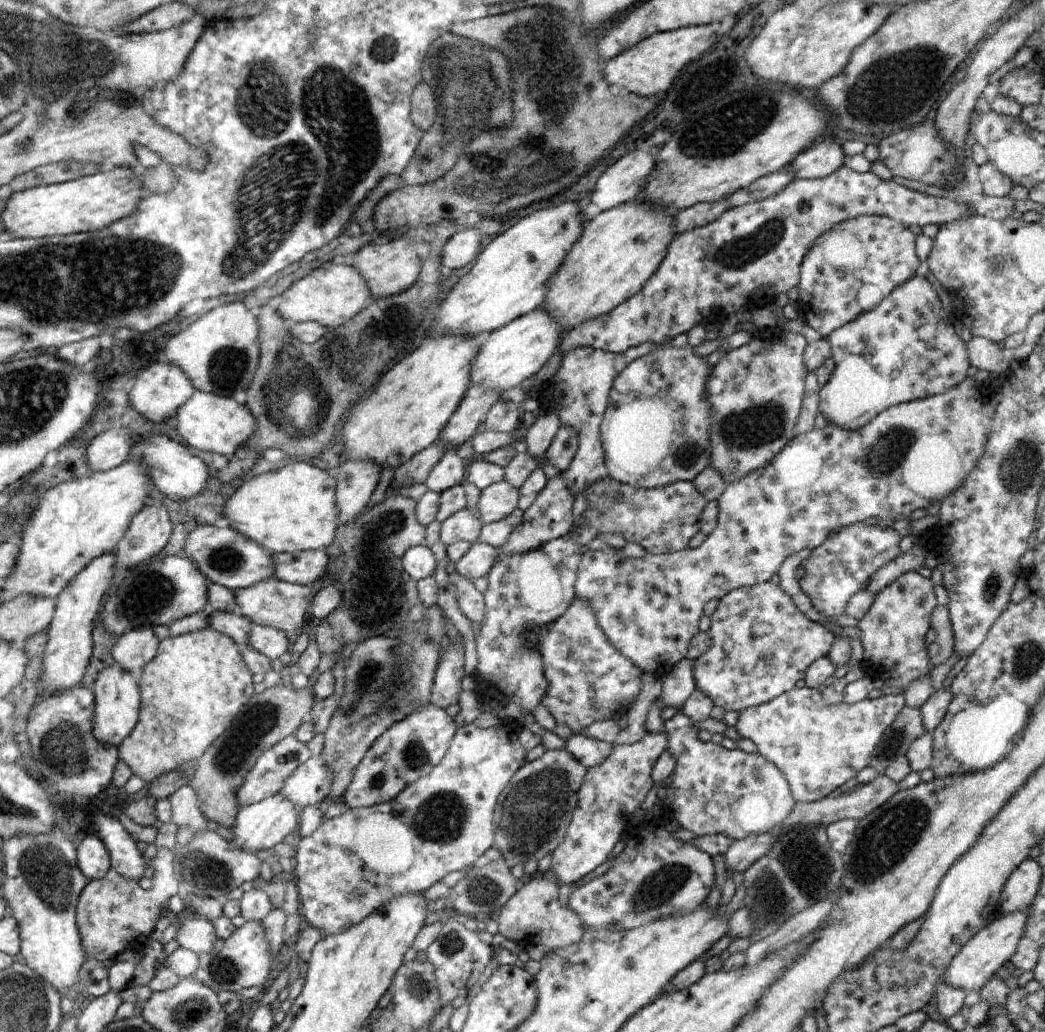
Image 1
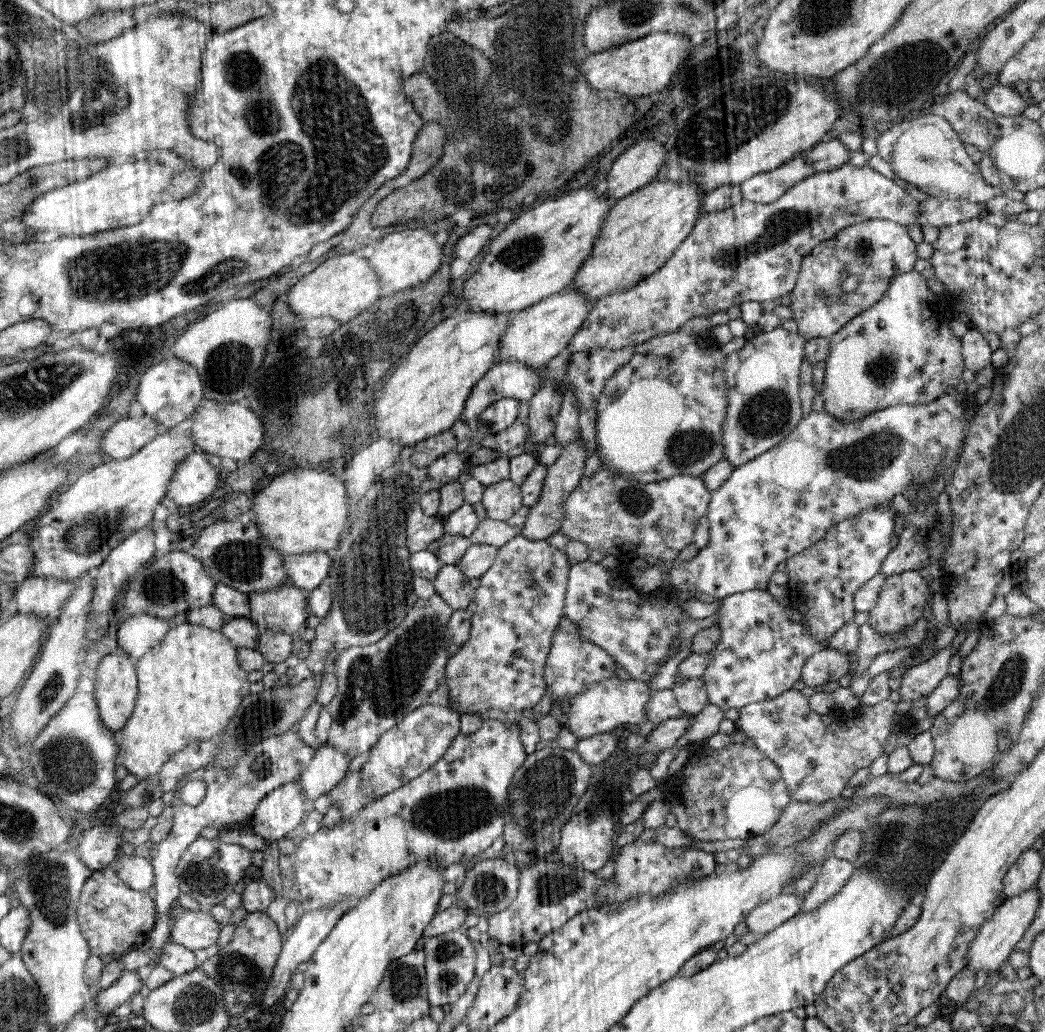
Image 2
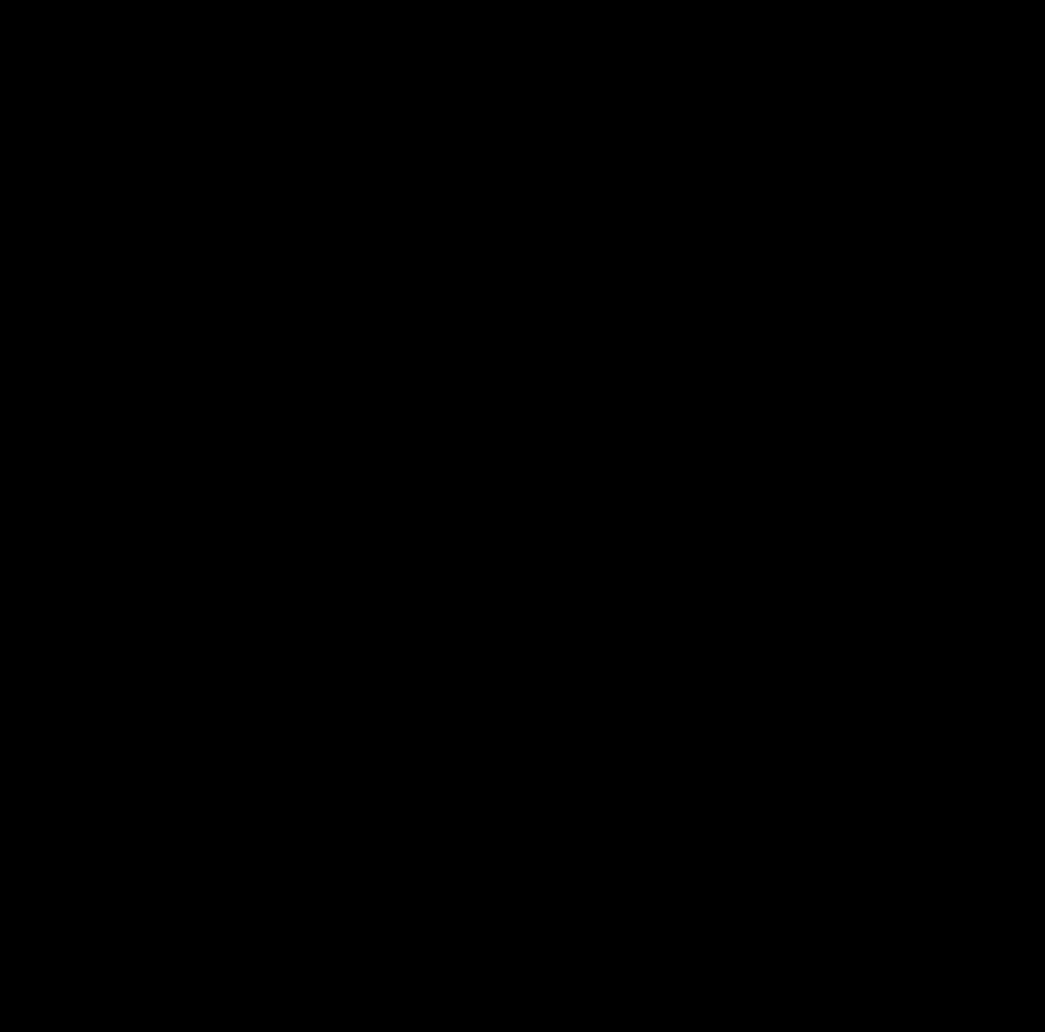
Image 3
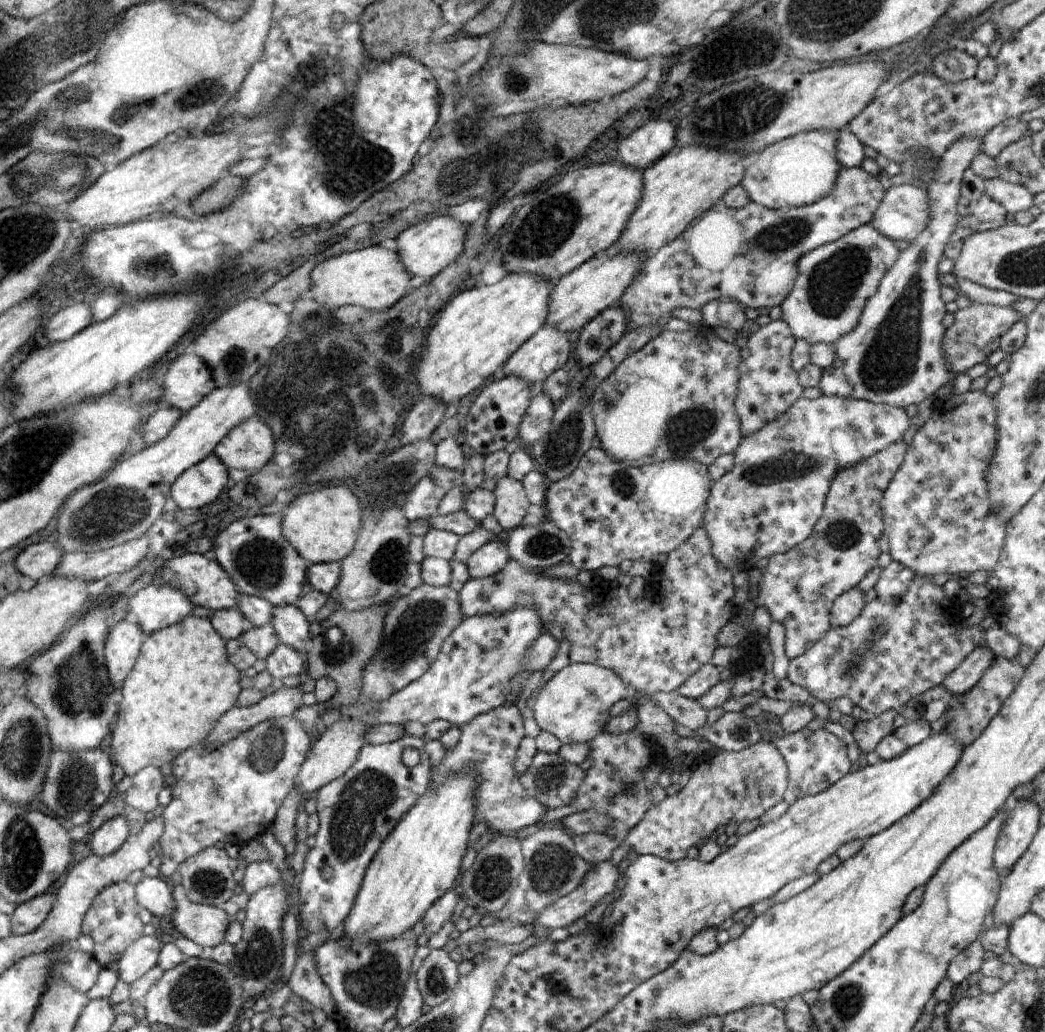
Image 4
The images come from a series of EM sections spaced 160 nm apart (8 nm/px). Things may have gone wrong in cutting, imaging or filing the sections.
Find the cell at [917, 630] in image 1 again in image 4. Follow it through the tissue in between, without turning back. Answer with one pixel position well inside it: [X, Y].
[896, 579]

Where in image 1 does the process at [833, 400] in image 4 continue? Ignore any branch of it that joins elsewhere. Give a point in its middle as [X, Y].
[915, 454]

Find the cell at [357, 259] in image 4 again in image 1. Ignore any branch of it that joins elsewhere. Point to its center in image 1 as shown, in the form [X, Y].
[333, 295]

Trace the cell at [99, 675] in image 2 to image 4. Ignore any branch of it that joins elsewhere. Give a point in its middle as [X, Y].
[123, 644]

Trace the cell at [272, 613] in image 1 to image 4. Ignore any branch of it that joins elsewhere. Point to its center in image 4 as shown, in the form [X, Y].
[292, 628]

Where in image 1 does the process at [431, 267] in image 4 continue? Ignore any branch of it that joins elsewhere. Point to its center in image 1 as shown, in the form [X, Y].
[390, 269]

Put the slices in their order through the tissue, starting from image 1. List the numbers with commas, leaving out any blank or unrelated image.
1, 2, 4

